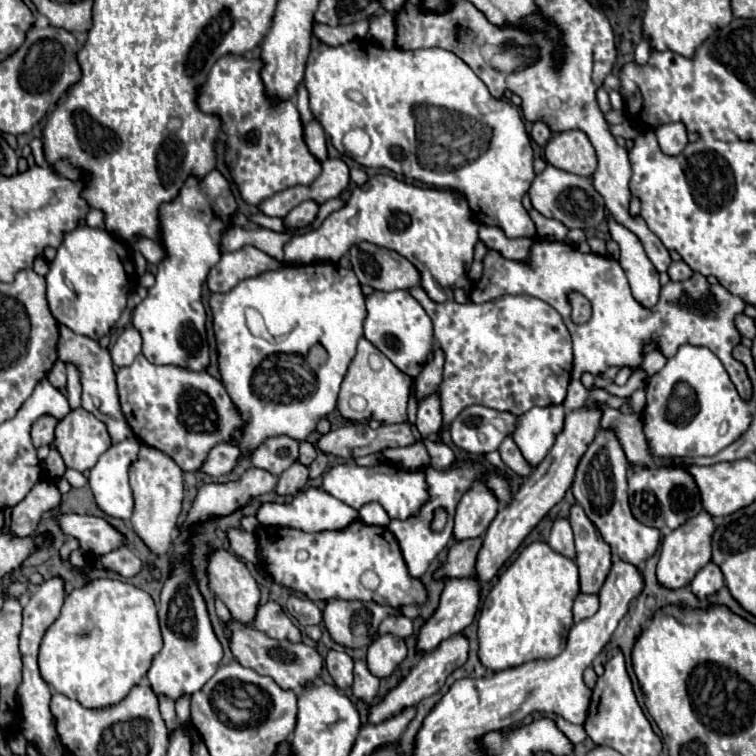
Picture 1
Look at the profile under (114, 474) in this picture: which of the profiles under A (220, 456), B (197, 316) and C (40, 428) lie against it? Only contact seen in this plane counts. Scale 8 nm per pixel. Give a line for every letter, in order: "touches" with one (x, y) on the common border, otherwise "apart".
A: apart
B: apart
C: apart

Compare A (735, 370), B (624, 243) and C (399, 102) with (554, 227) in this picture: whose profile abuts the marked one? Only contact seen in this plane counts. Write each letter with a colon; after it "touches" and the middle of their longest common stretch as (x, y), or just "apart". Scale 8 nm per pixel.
A: touches (550, 240)
B: apart
C: touches (534, 224)

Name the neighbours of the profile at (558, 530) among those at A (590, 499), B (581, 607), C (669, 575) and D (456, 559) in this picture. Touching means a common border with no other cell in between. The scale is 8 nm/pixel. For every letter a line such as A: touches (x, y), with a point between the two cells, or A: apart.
A: apart
B: apart
C: apart
D: apart

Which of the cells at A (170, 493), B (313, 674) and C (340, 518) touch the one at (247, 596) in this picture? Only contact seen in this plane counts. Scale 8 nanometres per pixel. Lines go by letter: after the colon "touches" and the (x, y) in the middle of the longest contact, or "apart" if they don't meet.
A: apart
B: touches (242, 624)
C: apart

